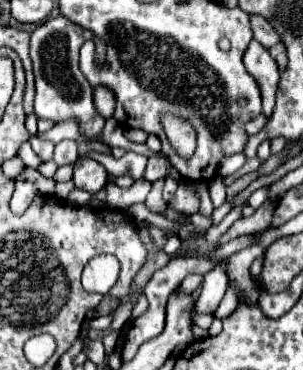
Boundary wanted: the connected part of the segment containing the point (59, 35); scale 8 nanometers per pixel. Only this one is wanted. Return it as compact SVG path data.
M54 17L54 33L50 33L50 21L38 26L30 35L30 57L36 77L36 117L62 123L68 119L78 119L78 129L84 137L96 139L104 129L104 119L98 115L92 103L92 87L78 69L78 51L90 33L66 17Z

